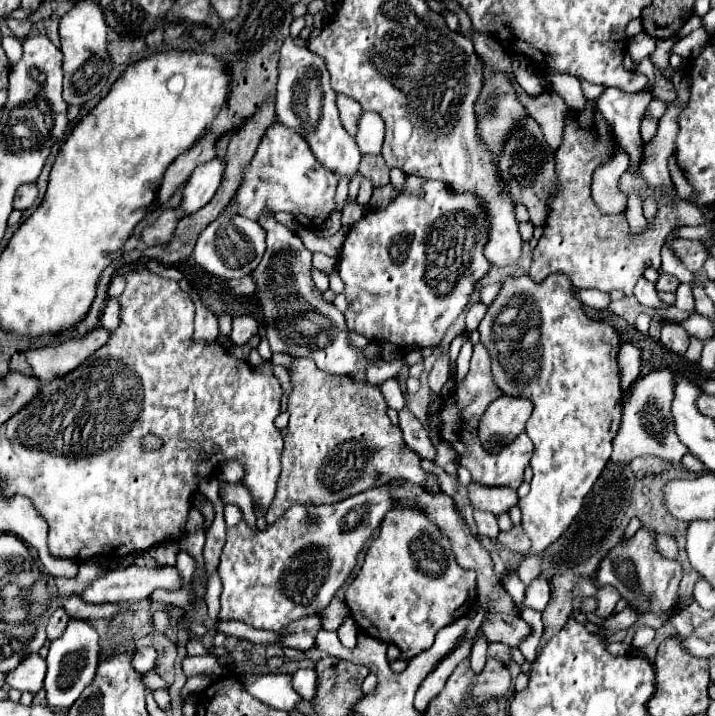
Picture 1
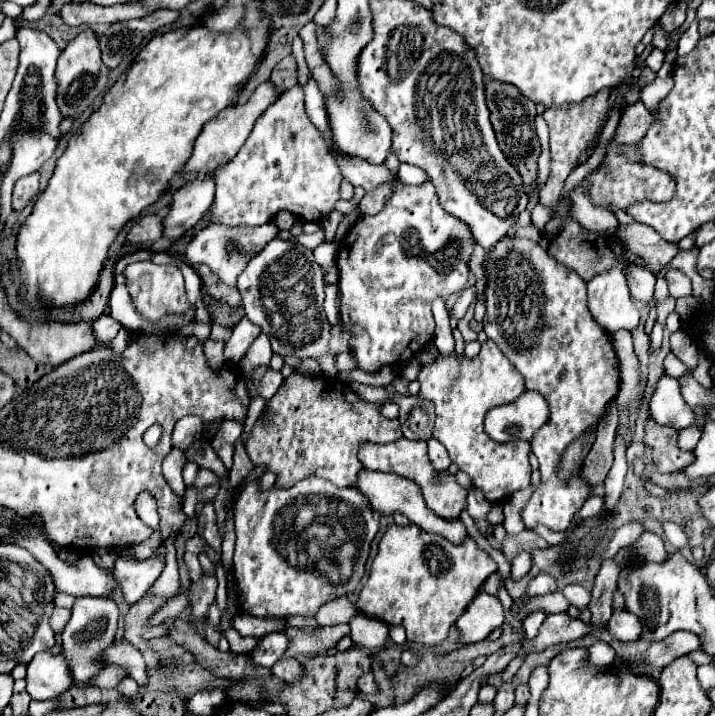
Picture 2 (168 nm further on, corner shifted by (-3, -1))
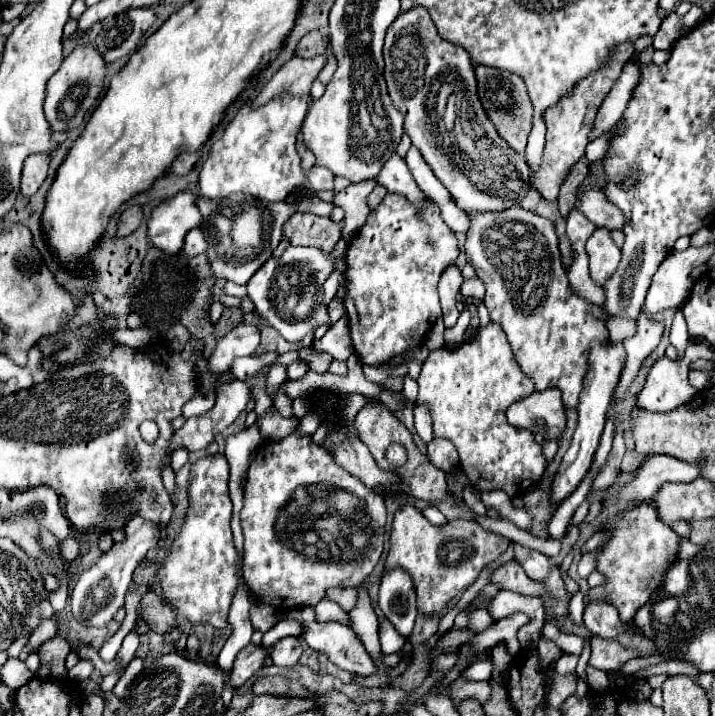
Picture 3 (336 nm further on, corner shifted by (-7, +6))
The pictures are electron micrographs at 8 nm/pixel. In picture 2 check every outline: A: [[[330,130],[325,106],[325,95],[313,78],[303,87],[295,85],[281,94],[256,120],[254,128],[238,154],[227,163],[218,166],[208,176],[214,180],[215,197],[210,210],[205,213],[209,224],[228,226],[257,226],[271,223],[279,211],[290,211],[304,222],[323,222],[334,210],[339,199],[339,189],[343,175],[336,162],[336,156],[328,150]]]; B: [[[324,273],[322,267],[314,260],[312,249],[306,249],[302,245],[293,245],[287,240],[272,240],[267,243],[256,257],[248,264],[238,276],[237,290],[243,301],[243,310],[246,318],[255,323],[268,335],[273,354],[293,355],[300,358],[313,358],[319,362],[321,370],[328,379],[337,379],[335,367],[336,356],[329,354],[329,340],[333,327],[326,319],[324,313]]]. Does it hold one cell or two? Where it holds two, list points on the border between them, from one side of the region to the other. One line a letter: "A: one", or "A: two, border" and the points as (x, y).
A: two, border (303, 87), (302, 95), (305, 114), (327, 141)
B: one

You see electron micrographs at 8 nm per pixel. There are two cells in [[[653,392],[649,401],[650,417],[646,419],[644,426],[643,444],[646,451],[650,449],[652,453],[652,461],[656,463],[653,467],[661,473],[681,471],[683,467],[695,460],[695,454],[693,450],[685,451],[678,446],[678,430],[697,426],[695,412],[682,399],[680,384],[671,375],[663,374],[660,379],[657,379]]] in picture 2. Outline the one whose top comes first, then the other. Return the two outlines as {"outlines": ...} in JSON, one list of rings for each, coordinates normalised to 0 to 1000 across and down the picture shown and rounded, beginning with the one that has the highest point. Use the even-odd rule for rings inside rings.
{"outlines":[[[[927,522],[919,529],[917,542],[908,560],[910,585],[926,595],[951,601],[975,595],[969,570],[961,567],[944,527]]],[[[906,582],[901,595],[901,617],[903,630],[912,633],[913,652],[924,661],[952,658],[955,652],[972,642],[971,630],[958,630],[948,623],[947,599],[926,595]]]]}

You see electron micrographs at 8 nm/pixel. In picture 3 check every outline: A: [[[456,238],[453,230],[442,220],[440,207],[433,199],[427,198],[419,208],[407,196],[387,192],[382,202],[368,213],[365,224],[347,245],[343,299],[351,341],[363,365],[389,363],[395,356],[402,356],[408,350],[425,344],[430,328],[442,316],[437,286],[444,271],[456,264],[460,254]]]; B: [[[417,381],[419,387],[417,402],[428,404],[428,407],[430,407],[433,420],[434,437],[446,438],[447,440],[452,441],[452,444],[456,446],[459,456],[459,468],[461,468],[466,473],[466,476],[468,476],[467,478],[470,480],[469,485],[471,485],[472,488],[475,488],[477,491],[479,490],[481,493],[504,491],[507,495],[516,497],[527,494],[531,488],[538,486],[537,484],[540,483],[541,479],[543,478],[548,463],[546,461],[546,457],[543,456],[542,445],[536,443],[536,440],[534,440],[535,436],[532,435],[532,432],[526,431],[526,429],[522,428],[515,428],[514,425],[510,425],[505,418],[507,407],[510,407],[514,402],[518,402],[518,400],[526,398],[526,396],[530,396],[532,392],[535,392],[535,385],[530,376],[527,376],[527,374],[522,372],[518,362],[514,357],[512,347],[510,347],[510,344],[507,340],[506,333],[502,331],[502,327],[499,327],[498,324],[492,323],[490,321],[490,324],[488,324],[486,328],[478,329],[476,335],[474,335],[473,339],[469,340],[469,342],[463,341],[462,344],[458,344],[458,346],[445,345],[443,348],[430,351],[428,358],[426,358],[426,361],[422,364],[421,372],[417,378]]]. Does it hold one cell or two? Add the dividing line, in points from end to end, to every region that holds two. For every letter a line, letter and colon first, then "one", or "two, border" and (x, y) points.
A: one
B: one

